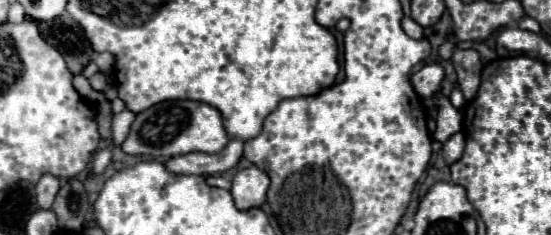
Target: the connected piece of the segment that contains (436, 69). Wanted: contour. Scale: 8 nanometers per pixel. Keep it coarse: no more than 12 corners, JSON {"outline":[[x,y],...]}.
{"outline":[[424,64],[412,74],[420,98],[432,98],[440,90],[444,68]]}

